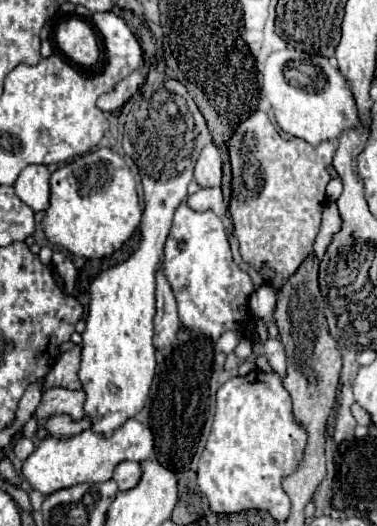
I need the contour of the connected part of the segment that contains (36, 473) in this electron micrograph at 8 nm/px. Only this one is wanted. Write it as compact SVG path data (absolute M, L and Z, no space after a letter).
M128 419L118 427L110 437L98 435L94 431L84 431L80 435L74 435L66 441L60 439L42 439L30 459L24 461L20 473L24 481L30 485L32 491L46 495L52 495L54 491L60 491L62 487L74 487L78 483L102 483L112 479L112 471L120 461L144 461L152 459L154 455L154 439L150 427L136 419Z

